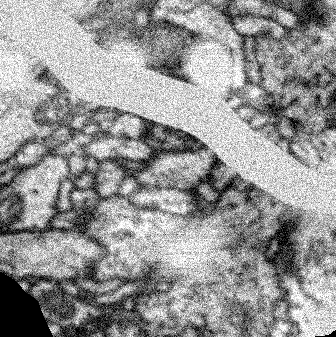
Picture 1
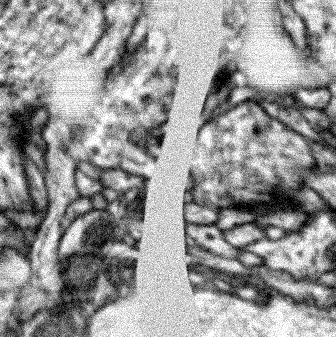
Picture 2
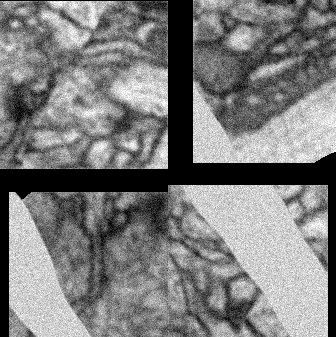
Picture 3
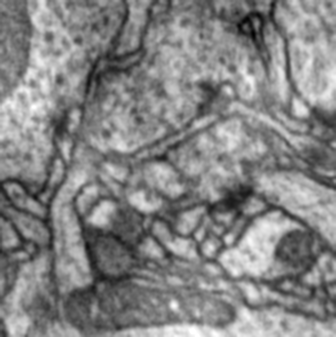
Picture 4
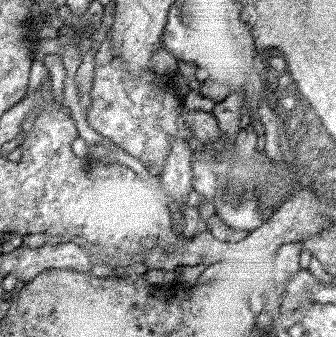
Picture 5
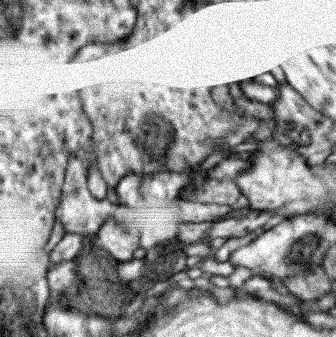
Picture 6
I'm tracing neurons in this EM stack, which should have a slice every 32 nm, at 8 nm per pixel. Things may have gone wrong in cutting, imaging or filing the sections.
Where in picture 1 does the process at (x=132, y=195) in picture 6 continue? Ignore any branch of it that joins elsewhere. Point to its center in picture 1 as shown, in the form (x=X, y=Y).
(x=221, y=176)

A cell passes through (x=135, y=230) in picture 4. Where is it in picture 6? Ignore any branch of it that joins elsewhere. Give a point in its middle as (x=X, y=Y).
(x=120, y=239)

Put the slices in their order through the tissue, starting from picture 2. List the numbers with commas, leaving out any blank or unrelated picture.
2, 5, 4, 1, 3, 6

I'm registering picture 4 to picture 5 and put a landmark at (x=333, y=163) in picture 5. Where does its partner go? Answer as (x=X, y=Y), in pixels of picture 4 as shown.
(x=101, y=317)

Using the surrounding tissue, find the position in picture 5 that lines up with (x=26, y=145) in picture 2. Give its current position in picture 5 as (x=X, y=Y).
(x=187, y=283)

